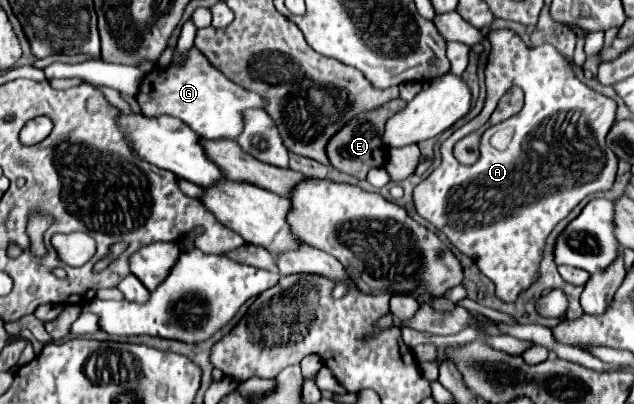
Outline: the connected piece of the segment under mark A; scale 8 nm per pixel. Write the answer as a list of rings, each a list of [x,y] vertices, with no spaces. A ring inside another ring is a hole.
[[[508,28],[490,30],[488,42],[490,42],[490,60],[484,70],[486,74],[484,108],[476,118],[466,122],[446,142],[442,142],[440,148],[442,164],[414,188],[414,204],[416,204],[416,212],[424,220],[436,226],[442,234],[446,234],[446,238],[462,254],[472,258],[474,264],[482,270],[482,274],[496,284],[498,298],[514,302],[522,290],[526,290],[530,284],[536,282],[544,240],[550,234],[550,230],[562,218],[566,218],[568,212],[582,198],[612,188],[616,178],[618,158],[606,146],[604,138],[612,128],[616,116],[616,102],[582,84],[572,74],[570,66],[564,62],[560,52],[550,44],[530,48],[522,42],[522,38],[516,32]],[[512,86],[524,90],[526,94],[524,108],[512,118],[508,118],[506,122],[490,126],[482,134],[480,160],[476,164],[472,166],[460,164],[452,154],[454,142],[458,142],[472,130],[484,126],[488,122],[488,112],[496,108],[498,98],[502,98],[502,94]]]

